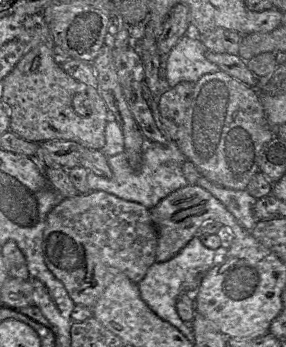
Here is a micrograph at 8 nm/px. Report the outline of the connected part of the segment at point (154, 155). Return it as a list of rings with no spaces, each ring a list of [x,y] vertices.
[[[169,141],[165,145],[159,143],[146,143],[140,168],[133,169],[128,162],[126,154],[122,152],[117,155],[107,157],[108,165],[113,173],[112,178],[103,178],[94,174],[92,171],[88,171],[87,183],[92,191],[104,191],[123,200],[140,203],[150,210],[172,192],[189,185],[183,174],[183,165],[186,160],[187,158],[181,152],[176,142]]]

